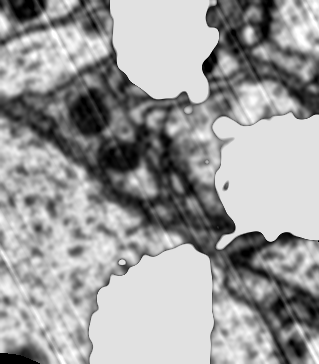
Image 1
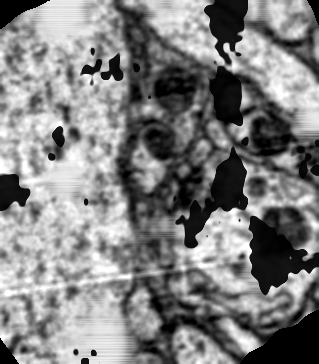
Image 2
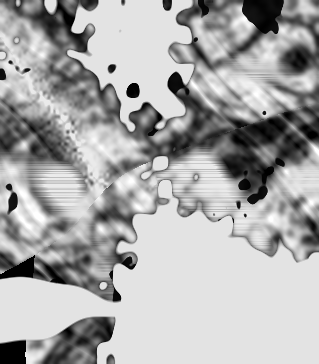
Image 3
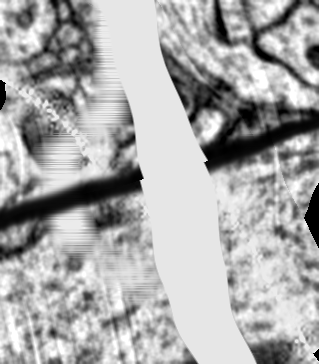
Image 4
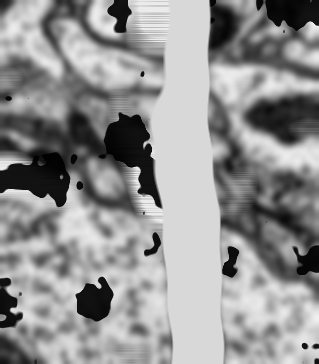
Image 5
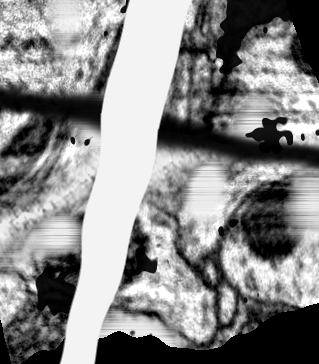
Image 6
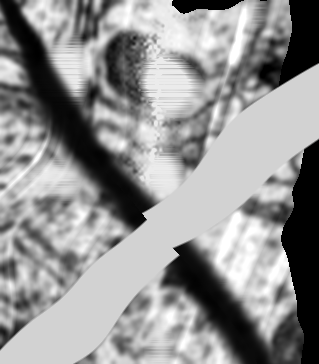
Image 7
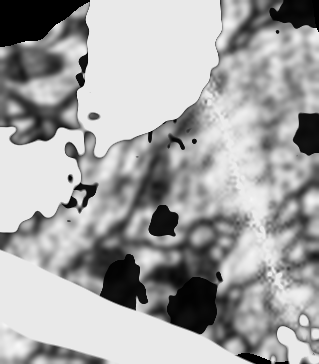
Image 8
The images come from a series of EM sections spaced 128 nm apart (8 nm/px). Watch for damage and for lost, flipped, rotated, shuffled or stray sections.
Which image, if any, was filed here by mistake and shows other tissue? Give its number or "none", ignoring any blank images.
8

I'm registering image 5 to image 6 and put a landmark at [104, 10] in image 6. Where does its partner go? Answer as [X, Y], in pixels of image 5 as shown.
[247, 270]

